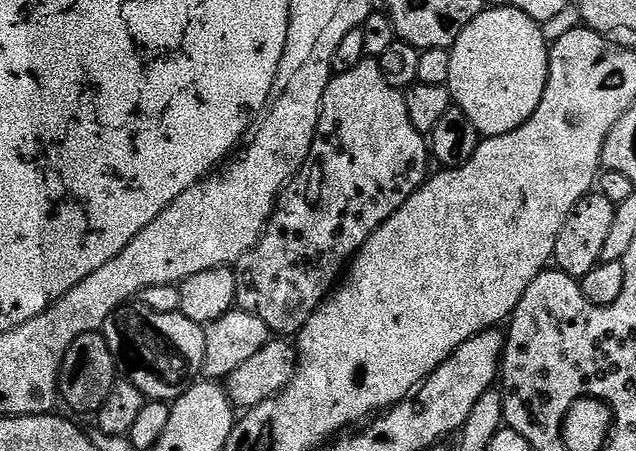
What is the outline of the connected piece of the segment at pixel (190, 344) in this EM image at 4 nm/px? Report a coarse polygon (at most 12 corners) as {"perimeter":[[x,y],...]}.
{"perimeter":[[117,308],[102,335],[127,383],[176,401],[201,379],[201,325]]}

